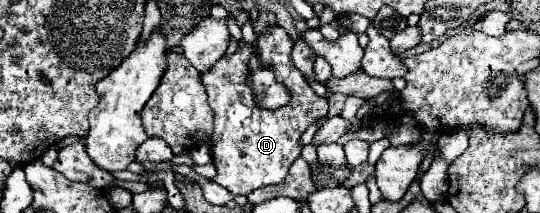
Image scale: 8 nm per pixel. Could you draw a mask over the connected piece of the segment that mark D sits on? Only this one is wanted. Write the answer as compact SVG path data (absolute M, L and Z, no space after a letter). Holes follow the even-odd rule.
M270 25L264 33L256 35L256 41L238 41L234 55L224 55L208 75L202 75L202 83L208 91L208 103L214 111L214 133L210 137L212 157L218 175L214 181L226 187L234 195L248 195L254 189L280 183L290 163L300 155L300 137L310 123L328 115L328 99L318 97L304 75L292 67L292 39L280 25ZM256 57L260 65L272 69L276 81L286 85L290 101L280 109L264 109L256 103L254 89L248 85L250 59Z

